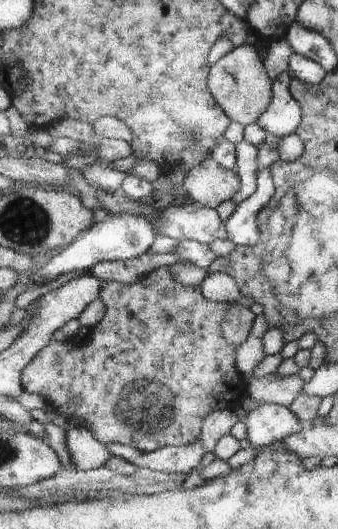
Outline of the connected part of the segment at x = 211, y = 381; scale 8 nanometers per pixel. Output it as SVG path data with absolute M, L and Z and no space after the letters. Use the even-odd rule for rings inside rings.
M169 266L153 270L138 282L134 281L134 284L102 281L98 297L107 306L107 315L100 324L90 329L90 338L77 340L74 337L66 341L55 341L52 339L48 346L43 348L34 357L34 360L22 373L21 381L25 390L43 396L51 404L50 412L62 414L74 413L78 415L91 426L90 430L92 430L94 436L105 445L110 443L126 443L142 452L153 453L162 447L179 447L196 443L202 435L203 422L211 412L240 408L243 397L249 394L250 386L236 366L237 350L247 341L255 326L258 315L252 309L236 303L217 303L211 301L203 295L201 285L193 287L177 281L176 277L171 273ZM74 396L79 397L81 400L81 405L76 408L68 406Z

